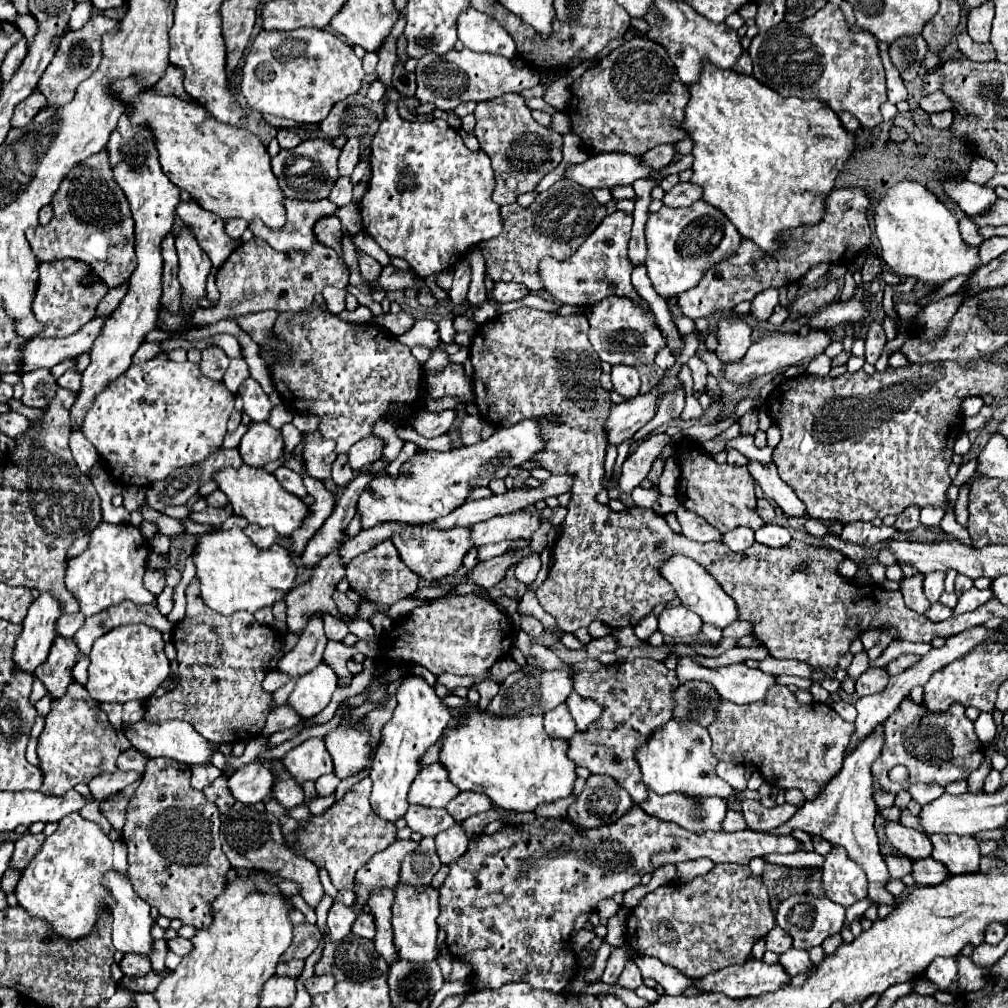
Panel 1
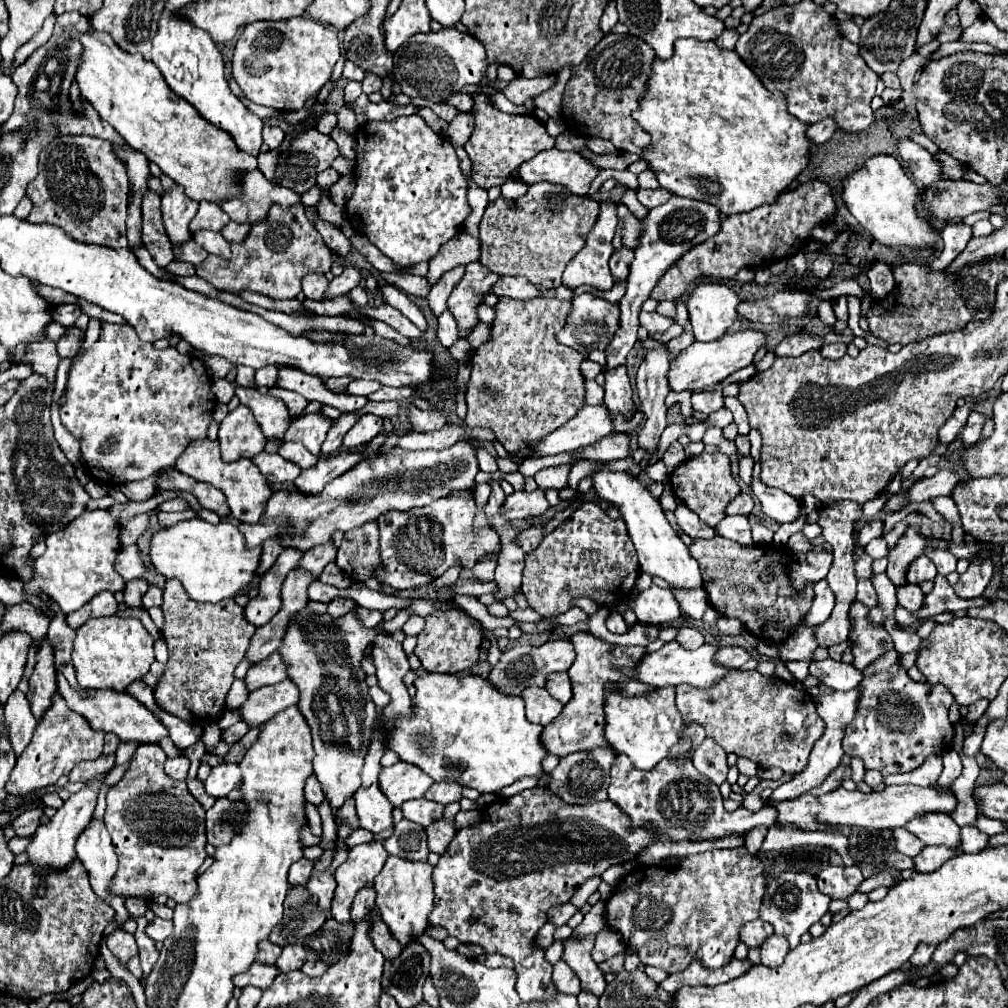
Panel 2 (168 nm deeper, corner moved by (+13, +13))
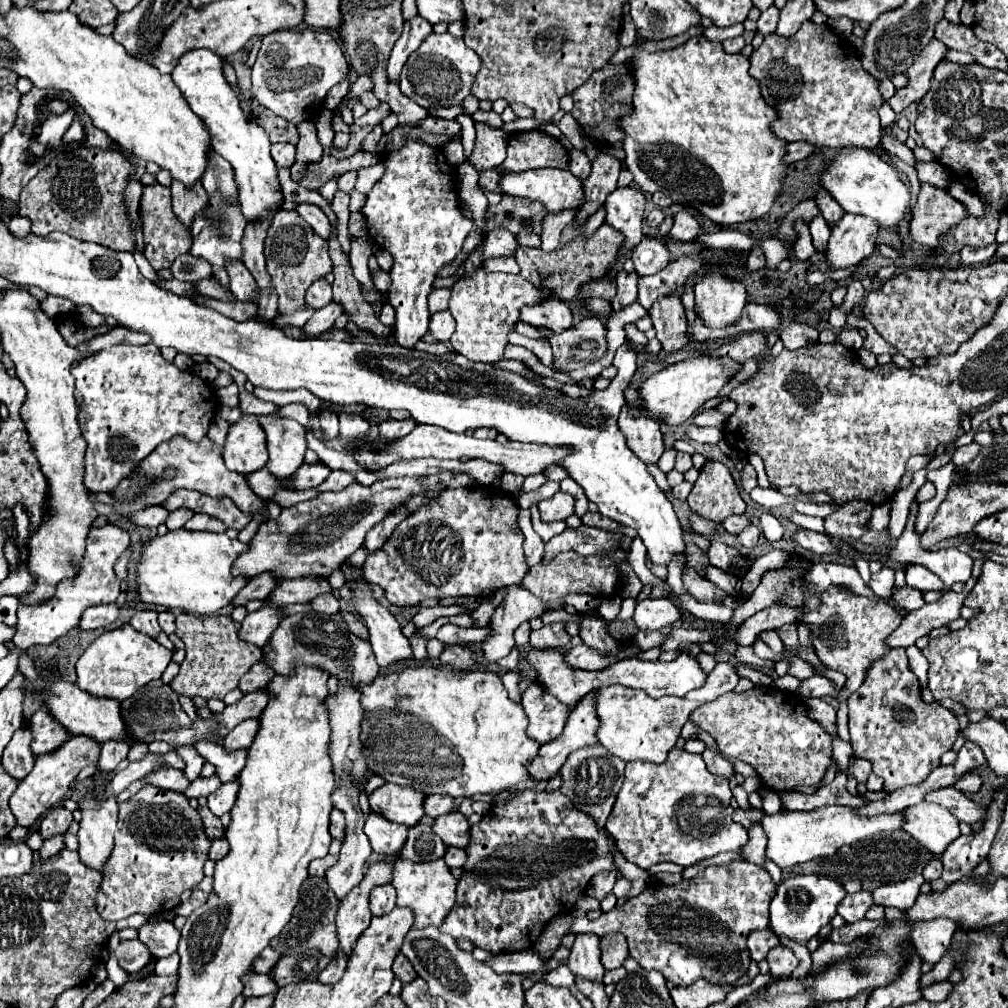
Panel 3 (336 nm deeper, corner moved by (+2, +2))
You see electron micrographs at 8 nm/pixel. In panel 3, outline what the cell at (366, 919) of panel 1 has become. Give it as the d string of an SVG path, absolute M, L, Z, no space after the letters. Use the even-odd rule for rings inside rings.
M383 884L383 886L373 888L371 896L369 896L373 916L389 914L389 910L395 908L395 898L397 898L397 894L395 894L395 888L391 884Z

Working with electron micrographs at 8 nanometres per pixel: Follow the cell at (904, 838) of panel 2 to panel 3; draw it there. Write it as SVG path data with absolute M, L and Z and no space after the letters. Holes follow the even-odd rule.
M933 860L933 862L929 862L927 866L925 866L925 870L923 870L923 876L929 880L929 882L933 882L933 880L939 880L941 878L941 860Z

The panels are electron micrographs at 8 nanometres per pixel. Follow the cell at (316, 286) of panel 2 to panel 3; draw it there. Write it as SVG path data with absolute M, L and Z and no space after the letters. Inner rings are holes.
M325 278L315 280L315 282L311 284L311 288L307 290L307 294L305 294L305 304L307 304L309 308L319 310L319 308L327 306L329 302L331 302L331 284L329 284Z

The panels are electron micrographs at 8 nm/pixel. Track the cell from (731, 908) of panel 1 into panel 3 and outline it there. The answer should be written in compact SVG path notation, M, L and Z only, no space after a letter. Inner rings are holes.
M733 860L721 866L709 866L695 878L683 880L679 884L661 884L651 882L639 896L629 898L623 906L615 906L611 912L601 914L597 920L575 918L571 924L570 933L591 932L597 936L605 936L607 932L623 932L629 944L631 956L645 968L645 970L659 970L665 980L673 982L675 986L689 986L695 980L703 978L711 984L735 984L741 976L749 970L749 950L747 950L747 936L753 930L761 930L769 926L769 902L775 896L775 882L771 880L769 872L741 860Z

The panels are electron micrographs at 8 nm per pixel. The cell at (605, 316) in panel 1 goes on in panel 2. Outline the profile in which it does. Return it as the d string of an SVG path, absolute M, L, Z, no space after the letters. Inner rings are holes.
M582 293L572 301L566 325L558 331L558 341L588 355L590 349L604 351L618 331L620 309L594 293Z

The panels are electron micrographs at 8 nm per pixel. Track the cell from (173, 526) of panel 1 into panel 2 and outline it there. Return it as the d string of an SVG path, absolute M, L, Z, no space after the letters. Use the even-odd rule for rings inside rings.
M192 509L182 511L182 513L164 513L164 511L158 511L160 527L172 527L172 525L176 525L180 521L186 521L186 519L192 519L192 517L196 517Z

